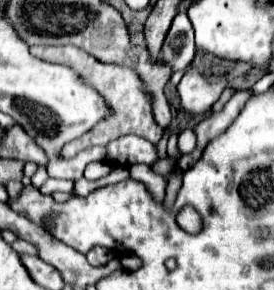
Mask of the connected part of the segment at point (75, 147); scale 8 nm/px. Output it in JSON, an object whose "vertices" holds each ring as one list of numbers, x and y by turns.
{"vertices":[[40,45,40,47,30,47,30,53,36,55,38,59,44,59,44,61,50,61,50,63,60,63,60,65,66,65,66,67,74,69,84,83,94,85,94,89,98,89,100,95,104,95,106,105,110,107,110,115,106,119,102,119,102,123,98,123,94,129,86,131,86,135,66,143,66,147,60,151,64,158,74,157,78,151,82,151,86,147,92,147,92,145,108,145,110,141,114,141,122,135,128,135,128,133,144,137,154,145,162,139,164,129,156,125,156,121,152,117,150,97,142,89,142,81,138,79,138,75,132,69,120,67,120,65,110,65,110,63,100,63,98,59,94,59,92,55,88,55,86,51,82,51,74,45,58,45,58,47]]}

